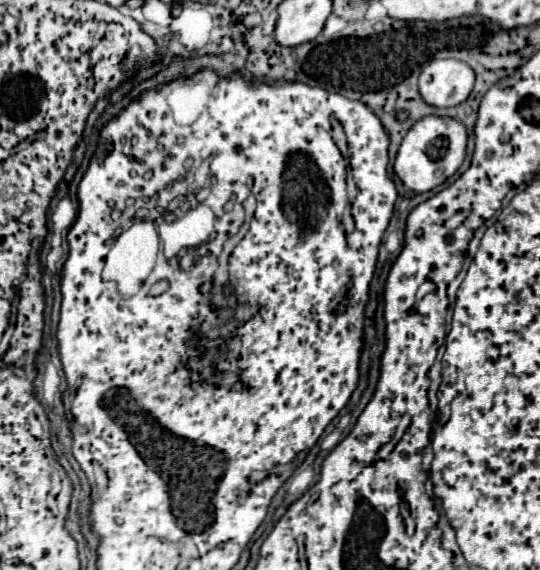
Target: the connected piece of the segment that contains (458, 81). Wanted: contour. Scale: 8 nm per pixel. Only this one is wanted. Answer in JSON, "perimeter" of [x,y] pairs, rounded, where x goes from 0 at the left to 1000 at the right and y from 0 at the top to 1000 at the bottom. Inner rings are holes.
{"perimeter":[[[806,104],[780,125],[780,170],[802,188],[857,181],[880,146],[876,121],[850,104]]]}

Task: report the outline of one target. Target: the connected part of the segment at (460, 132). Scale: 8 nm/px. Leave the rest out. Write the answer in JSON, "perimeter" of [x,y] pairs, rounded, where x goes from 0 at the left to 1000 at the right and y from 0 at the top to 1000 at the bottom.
{"perimeter":[[[787,202],[750,237],[728,296],[757,332],[765,332],[769,339],[787,339],[820,325],[831,311],[839,311],[854,293],[854,286],[861,282],[861,268],[865,268],[865,226],[854,212],[835,205]]]}

